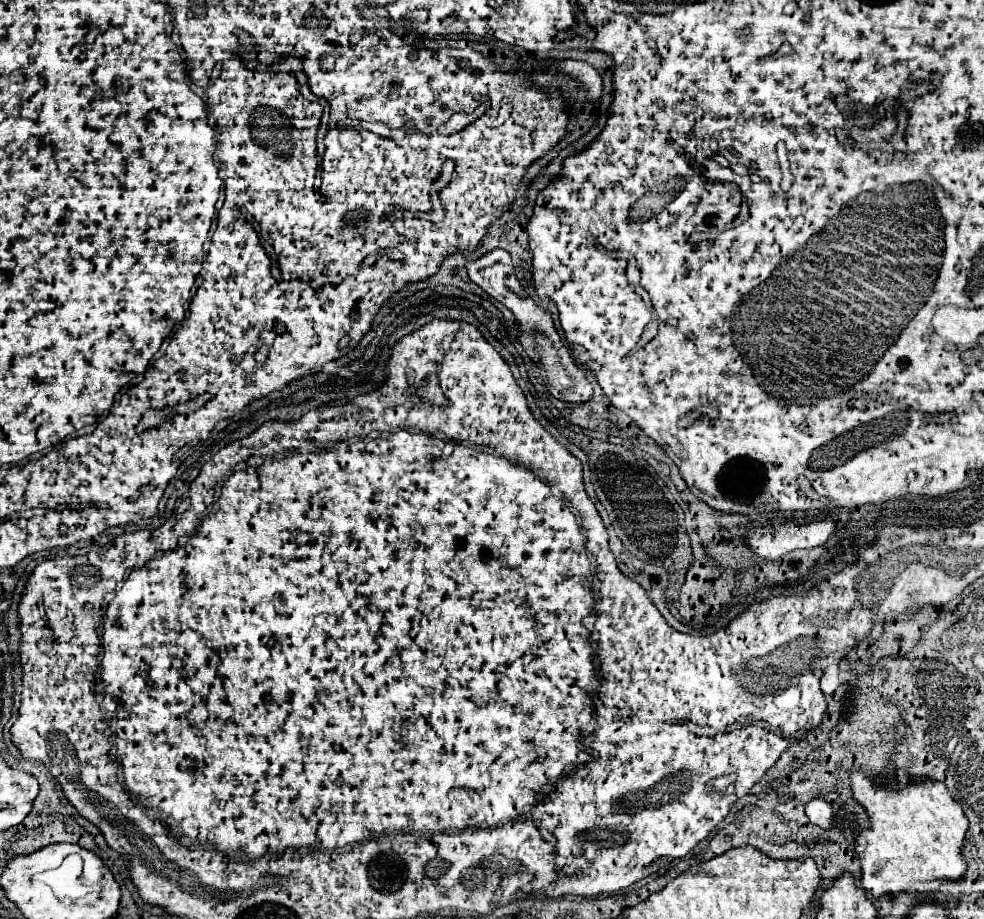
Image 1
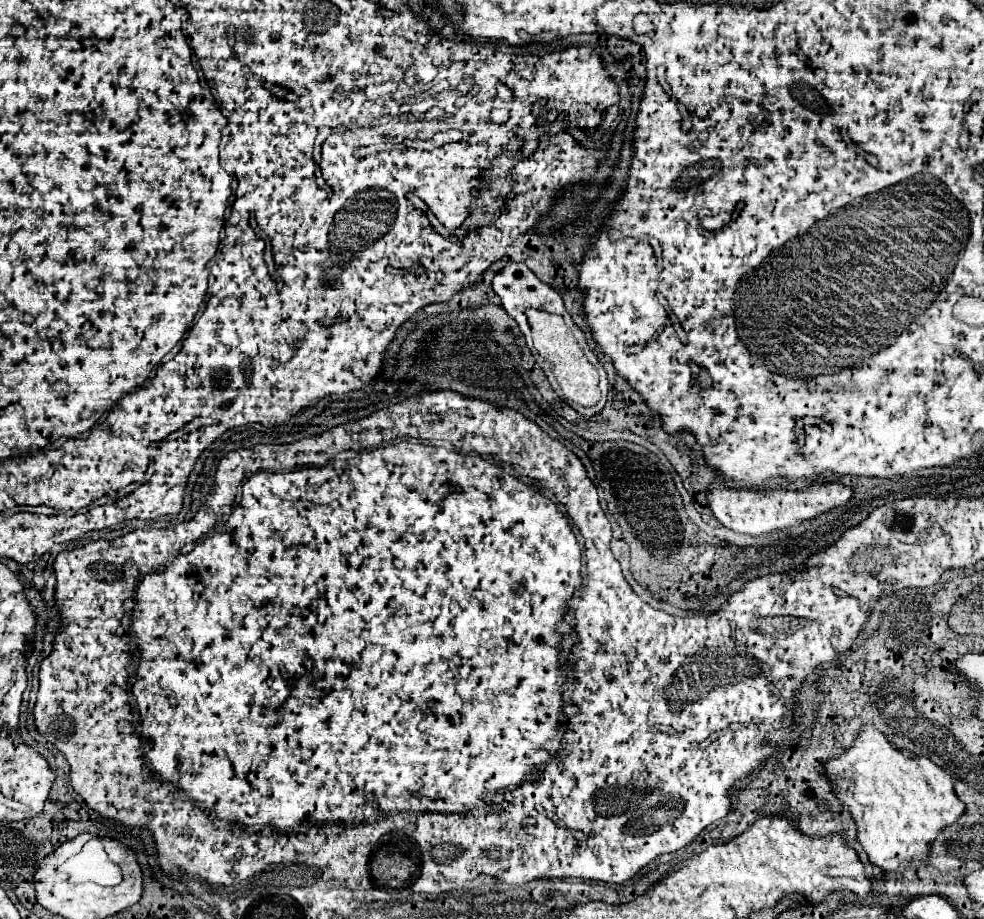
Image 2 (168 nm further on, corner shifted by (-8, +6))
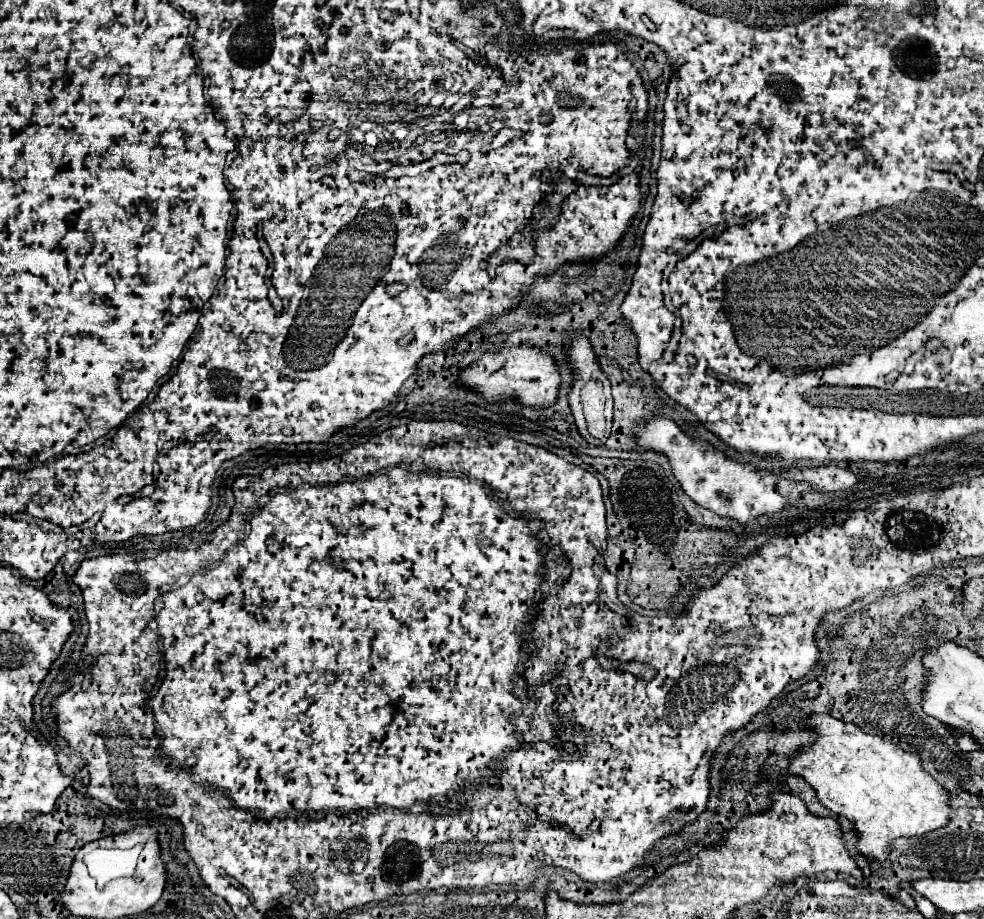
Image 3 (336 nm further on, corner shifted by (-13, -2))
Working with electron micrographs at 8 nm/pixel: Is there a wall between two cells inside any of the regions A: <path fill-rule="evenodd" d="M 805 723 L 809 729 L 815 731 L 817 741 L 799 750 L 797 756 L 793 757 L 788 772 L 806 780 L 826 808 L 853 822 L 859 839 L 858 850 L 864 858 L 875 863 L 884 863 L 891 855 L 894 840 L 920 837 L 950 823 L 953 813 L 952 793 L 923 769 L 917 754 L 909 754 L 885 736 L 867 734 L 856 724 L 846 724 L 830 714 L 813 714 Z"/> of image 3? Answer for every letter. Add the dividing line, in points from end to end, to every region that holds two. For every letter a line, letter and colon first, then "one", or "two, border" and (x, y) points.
A: one

